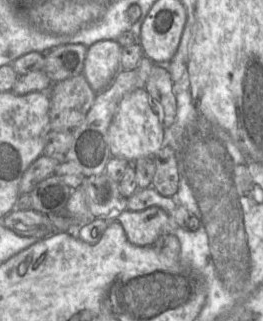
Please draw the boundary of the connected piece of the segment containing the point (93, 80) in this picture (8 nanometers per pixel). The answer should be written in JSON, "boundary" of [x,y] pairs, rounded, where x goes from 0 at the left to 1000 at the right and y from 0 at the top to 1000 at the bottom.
{"boundary":[[[392,125],[331,153],[316,234],[361,290],[407,274],[460,215],[464,146],[430,125]]]}

